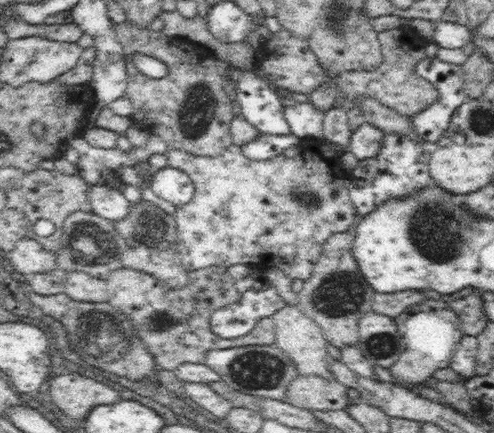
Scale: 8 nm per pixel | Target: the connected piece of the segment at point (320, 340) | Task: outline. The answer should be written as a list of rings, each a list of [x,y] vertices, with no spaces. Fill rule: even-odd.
[[[285,304],[272,316],[275,324],[275,345],[282,350],[287,357],[292,359],[300,376],[320,376],[334,381],[335,377],[329,370],[328,344],[322,327],[306,316],[297,304]]]

